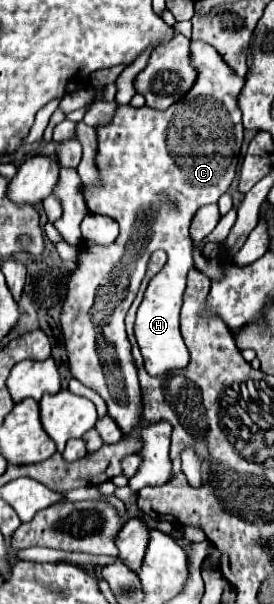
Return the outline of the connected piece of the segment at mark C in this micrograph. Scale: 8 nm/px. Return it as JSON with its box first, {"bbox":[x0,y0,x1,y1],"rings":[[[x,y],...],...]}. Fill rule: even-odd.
{"bbox":[60,41,244,491],"rings":[[[202,41],[190,43],[190,63],[194,63],[198,79],[194,81],[194,89],[190,89],[182,101],[164,111],[118,105],[112,121],[96,127],[96,167],[100,173],[100,185],[82,187],[82,195],[90,213],[108,215],[118,221],[120,235],[112,245],[82,241],[76,269],[66,283],[66,301],[60,313],[62,329],[72,331],[64,333],[72,377],[104,397],[108,415],[118,423],[124,437],[132,435],[136,427],[142,427],[138,433],[142,447],[136,451],[136,455],[142,457],[142,463],[136,475],[128,481],[132,491],[162,485],[170,479],[168,447],[172,427],[166,421],[146,423],[142,419],[142,391],[134,371],[124,317],[140,289],[148,257],[156,249],[164,249],[170,255],[170,241],[190,241],[188,227],[196,209],[208,203],[218,203],[220,195],[226,193],[236,175],[244,131],[242,113],[238,109],[238,91],[242,89],[244,79],[226,67],[214,47]],[[142,133],[146,135],[146,143],[142,145],[142,139],[138,137],[136,159],[132,159],[130,165],[128,135]]]}

